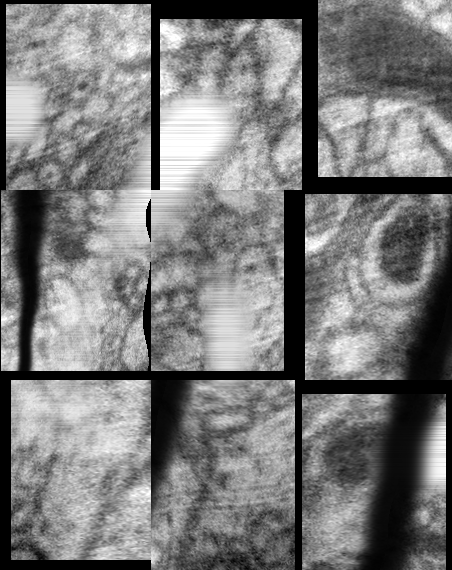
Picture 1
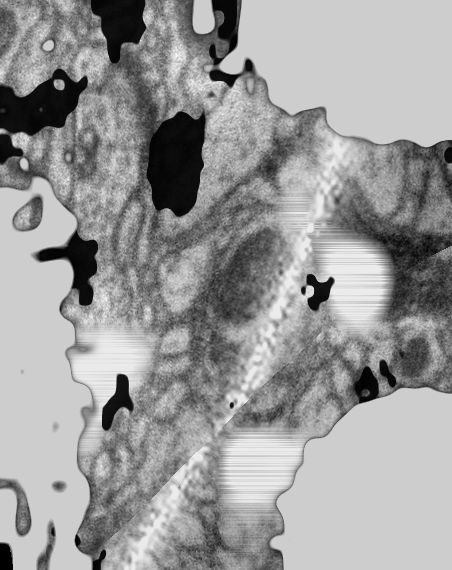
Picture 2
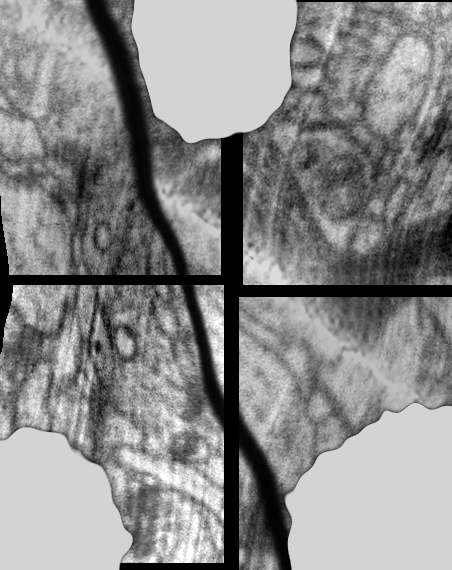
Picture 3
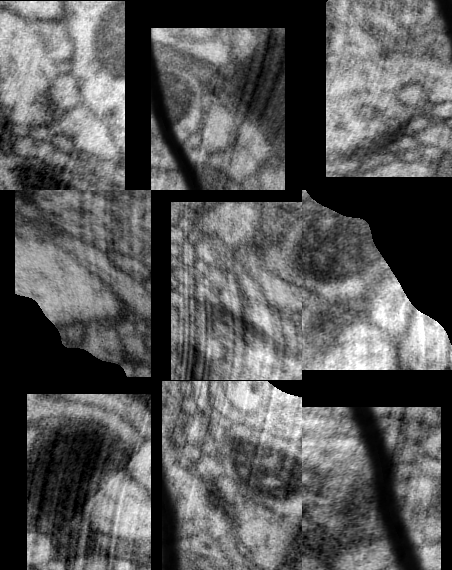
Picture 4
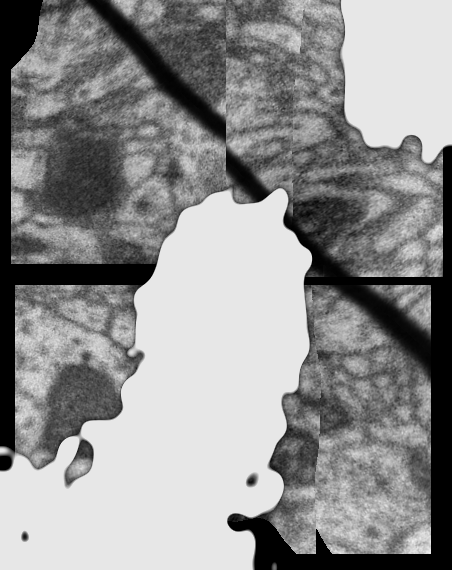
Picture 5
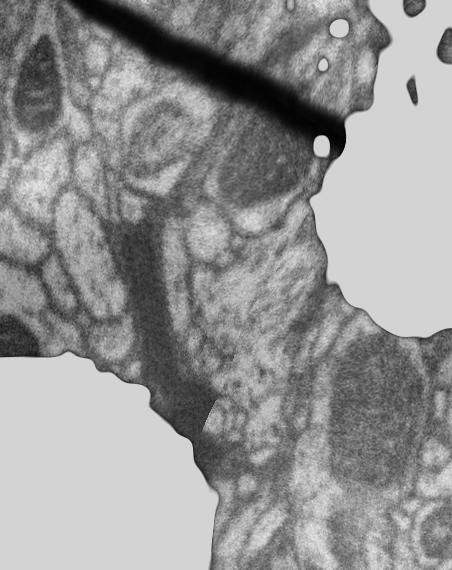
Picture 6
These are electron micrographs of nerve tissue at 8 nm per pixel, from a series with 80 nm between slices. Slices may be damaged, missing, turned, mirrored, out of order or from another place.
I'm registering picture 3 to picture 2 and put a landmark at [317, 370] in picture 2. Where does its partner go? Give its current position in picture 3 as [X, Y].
[383, 162]

